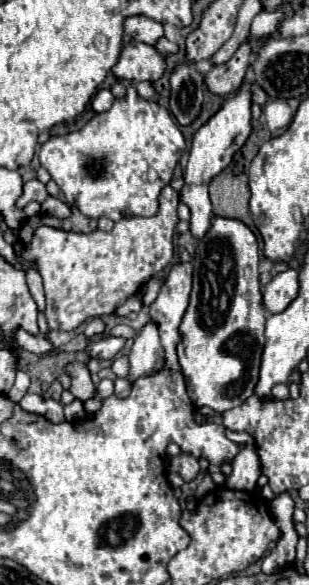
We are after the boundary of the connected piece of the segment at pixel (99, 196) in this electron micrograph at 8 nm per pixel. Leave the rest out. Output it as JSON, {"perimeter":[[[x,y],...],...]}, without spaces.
{"perimeter":[[[129,86],[125,98],[117,98],[107,112],[95,114],[81,130],[49,138],[39,150],[39,162],[63,190],[69,206],[77,206],[89,218],[105,216],[117,222],[121,218],[157,214],[161,190],[171,182],[183,150],[185,138],[171,114],[159,104],[139,98],[135,88]]]}

